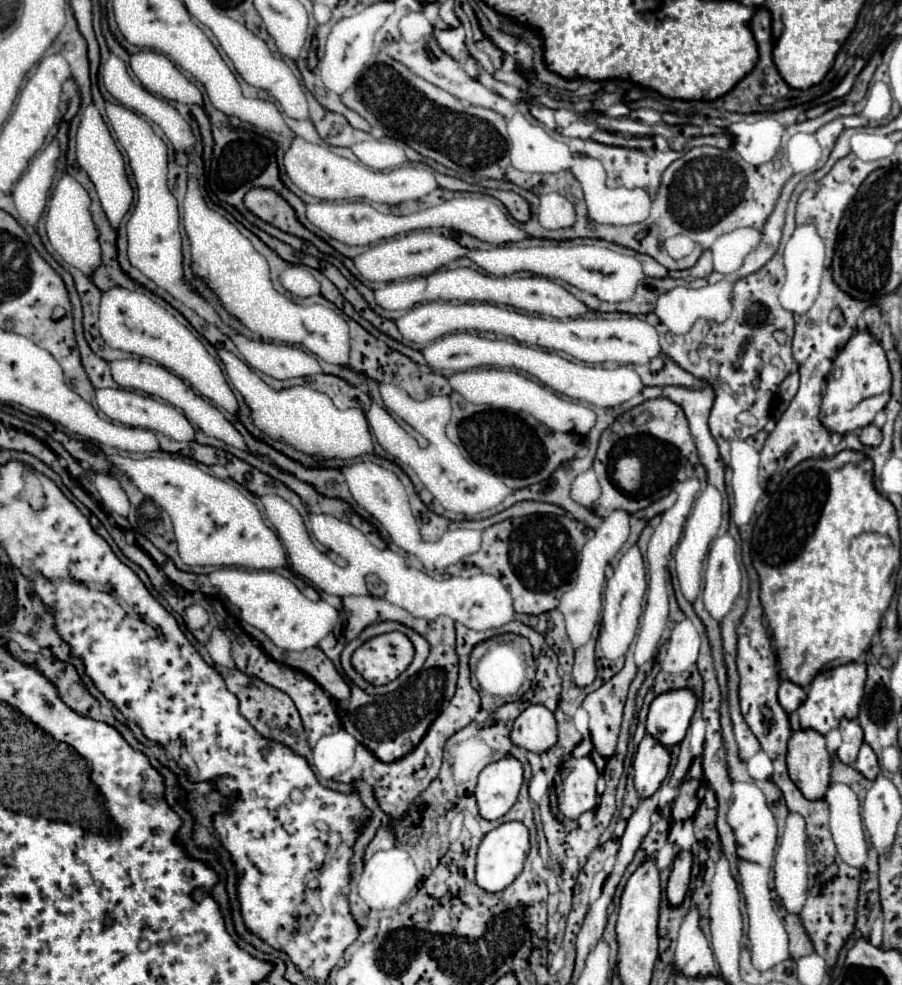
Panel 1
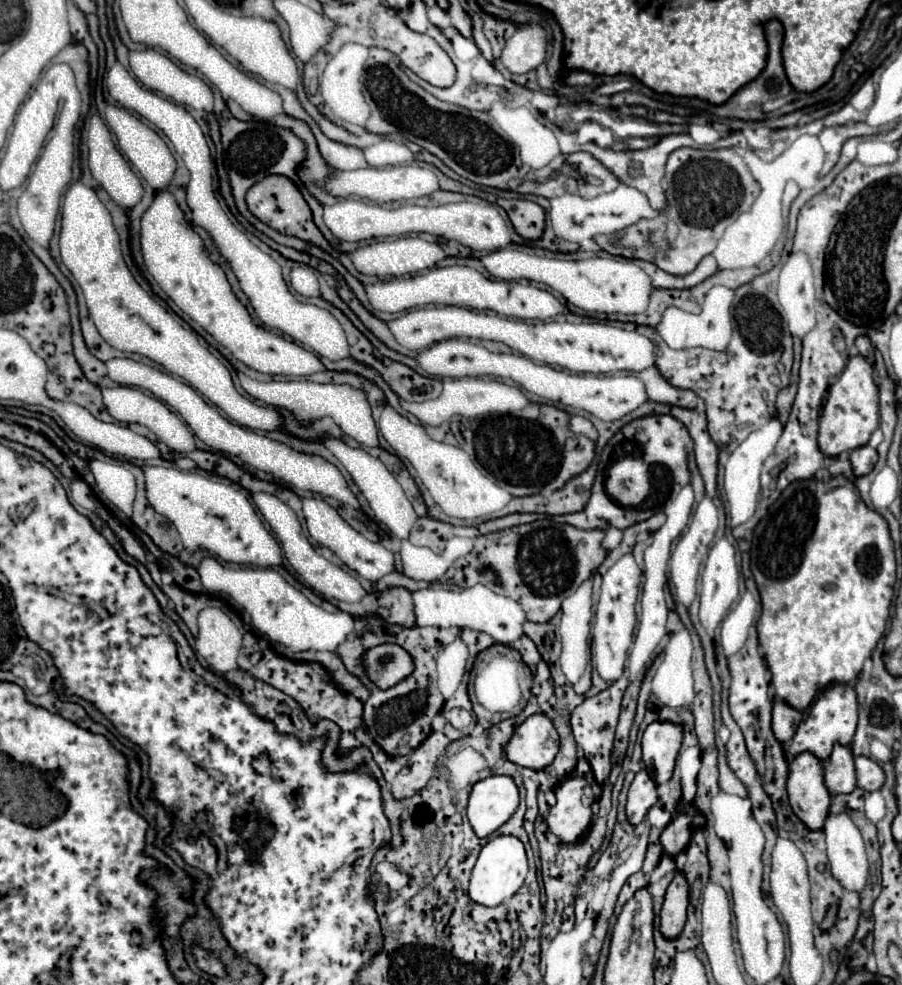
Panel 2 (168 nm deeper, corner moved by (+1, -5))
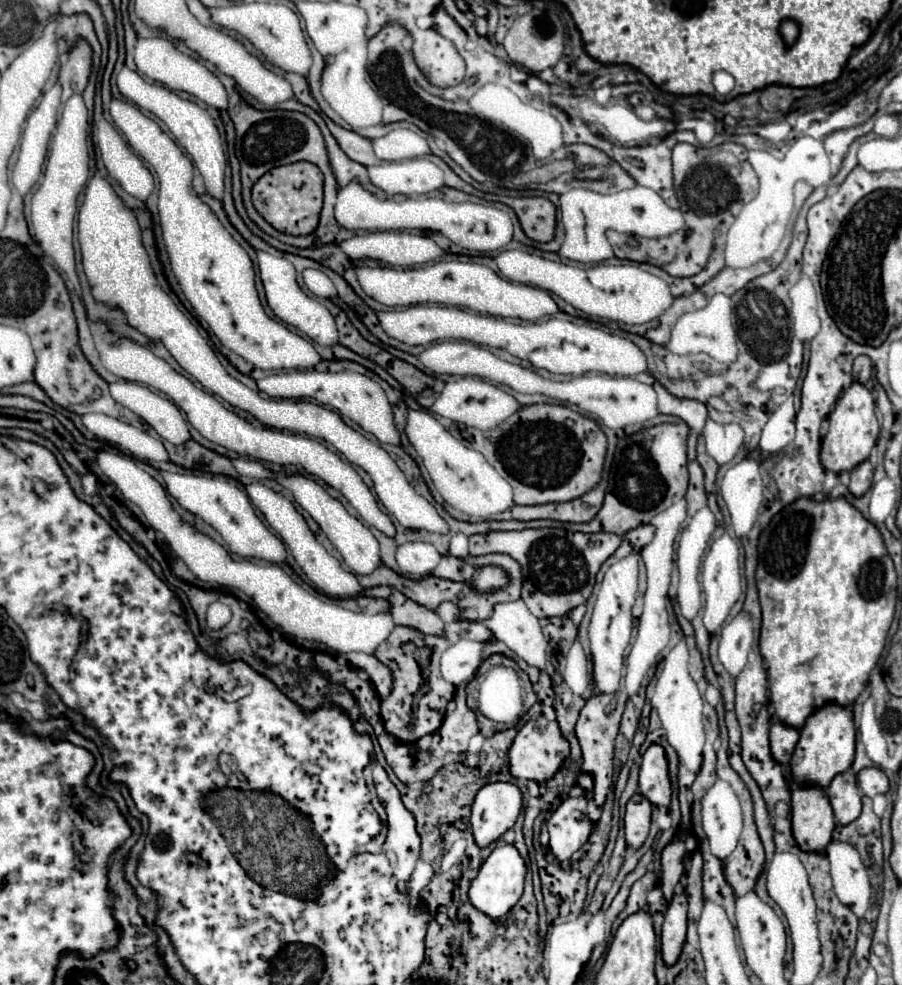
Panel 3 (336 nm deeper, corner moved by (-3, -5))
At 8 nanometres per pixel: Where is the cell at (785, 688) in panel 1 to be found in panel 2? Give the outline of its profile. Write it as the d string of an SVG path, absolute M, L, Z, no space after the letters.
M775 702L773 706L773 734L775 738L785 744L793 738L793 732L797 730L797 724L801 722L801 712L797 712L795 708L789 708L785 702Z

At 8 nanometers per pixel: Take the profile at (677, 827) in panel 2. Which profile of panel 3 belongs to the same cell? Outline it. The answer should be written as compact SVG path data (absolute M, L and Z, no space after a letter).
M683 840L669 842L665 846L663 854L661 854L661 864L663 864L663 870L661 870L661 890L663 890L663 896L667 900L673 898L673 890L675 890L679 878L683 876L687 858L689 858L689 852L685 850L685 842Z

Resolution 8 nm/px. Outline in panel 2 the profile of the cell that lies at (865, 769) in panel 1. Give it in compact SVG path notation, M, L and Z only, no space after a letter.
M865 756L855 758L855 770L857 770L857 786L867 792L879 790L885 782L883 768L871 758L865 758Z

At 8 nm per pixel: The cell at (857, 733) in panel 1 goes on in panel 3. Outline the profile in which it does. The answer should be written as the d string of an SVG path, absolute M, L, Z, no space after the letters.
M851 772L837 774L825 788L837 824L849 824L861 814L861 790L857 786L857 776Z

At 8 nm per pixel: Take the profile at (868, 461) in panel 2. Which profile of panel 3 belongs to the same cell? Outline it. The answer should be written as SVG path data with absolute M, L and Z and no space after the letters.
M869 460L857 464L853 470L851 470L851 484L849 484L849 490L855 494L855 496L861 496L865 494L869 488L871 488L871 478L873 478L873 466Z

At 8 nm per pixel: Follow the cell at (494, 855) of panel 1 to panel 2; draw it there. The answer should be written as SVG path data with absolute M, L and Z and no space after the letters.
M497 836L487 842L487 846L481 850L477 858L477 864L471 872L469 898L483 906L499 906L513 894L517 894L517 890L523 886L525 876L527 876L527 856L521 840L515 836Z

